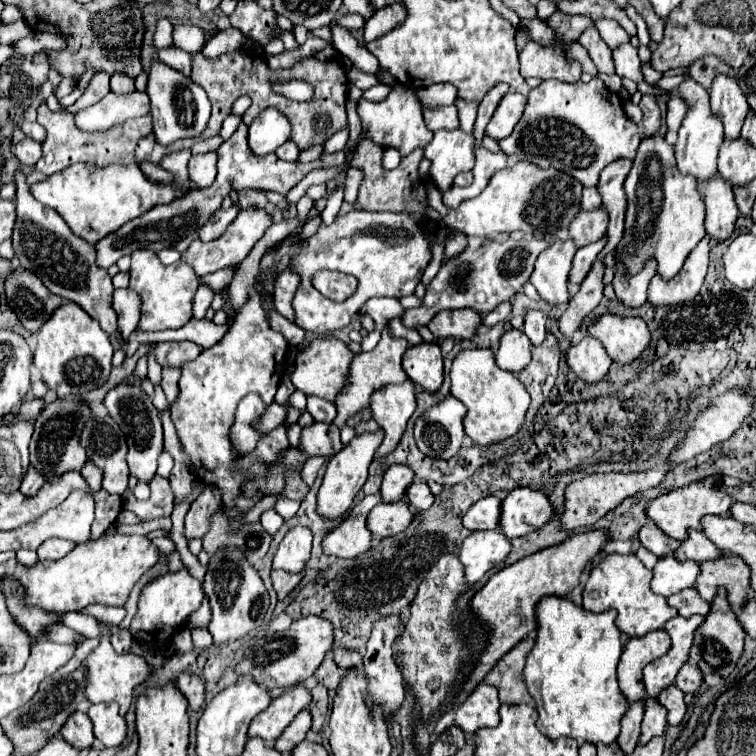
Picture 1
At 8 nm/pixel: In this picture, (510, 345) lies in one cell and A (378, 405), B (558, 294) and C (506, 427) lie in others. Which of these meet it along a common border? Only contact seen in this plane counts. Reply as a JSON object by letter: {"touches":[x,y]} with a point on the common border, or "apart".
{"A":"apart","B":"apart","C":{"touches":[501,367]}}

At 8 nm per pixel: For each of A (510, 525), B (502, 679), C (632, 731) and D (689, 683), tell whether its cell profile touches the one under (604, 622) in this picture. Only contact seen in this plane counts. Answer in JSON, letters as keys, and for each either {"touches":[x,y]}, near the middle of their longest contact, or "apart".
{"A":"apart","B":{"touches":[522,674]},"C":{"touches":[621,720]},"D":"apart"}

